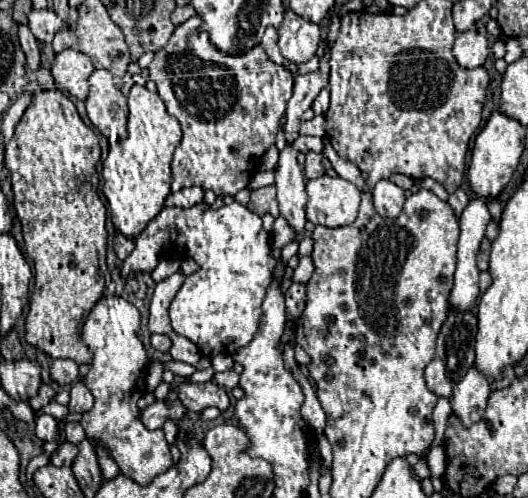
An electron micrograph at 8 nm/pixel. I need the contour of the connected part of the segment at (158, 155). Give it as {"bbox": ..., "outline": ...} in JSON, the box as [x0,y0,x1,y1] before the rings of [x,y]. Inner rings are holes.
{"bbox":[102,85,182,237],"outline":[[[142,85],[130,89],[128,107],[128,137],[102,162],[102,193],[110,205],[116,229],[126,237],[136,237],[160,213],[164,199],[170,193],[170,161],[182,131],[176,117],[166,115],[166,107],[158,93],[152,93]]]}

